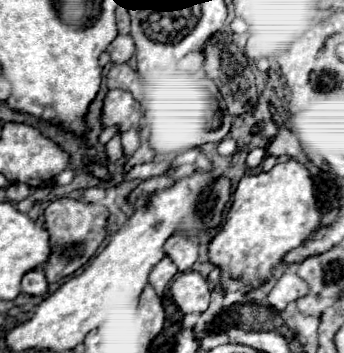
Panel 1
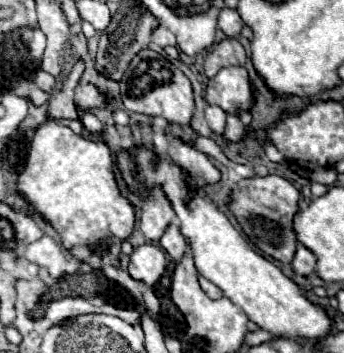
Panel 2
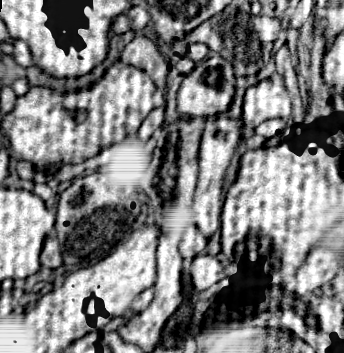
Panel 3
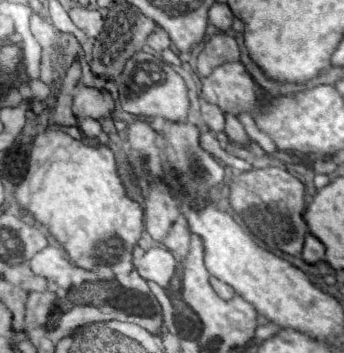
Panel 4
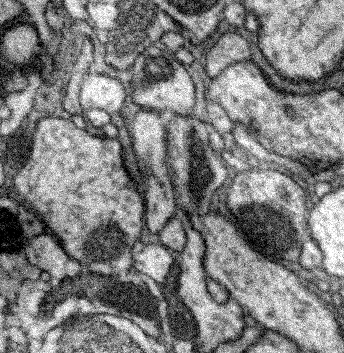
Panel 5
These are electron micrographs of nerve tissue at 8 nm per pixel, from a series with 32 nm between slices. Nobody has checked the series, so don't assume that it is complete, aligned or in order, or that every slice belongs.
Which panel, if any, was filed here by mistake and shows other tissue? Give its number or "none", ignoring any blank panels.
none

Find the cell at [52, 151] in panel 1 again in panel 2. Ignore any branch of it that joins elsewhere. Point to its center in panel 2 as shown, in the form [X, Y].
[322, 135]

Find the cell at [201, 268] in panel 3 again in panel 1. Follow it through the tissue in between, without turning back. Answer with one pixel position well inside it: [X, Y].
[190, 292]

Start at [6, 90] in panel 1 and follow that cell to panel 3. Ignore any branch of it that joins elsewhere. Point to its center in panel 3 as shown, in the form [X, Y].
[21, 54]

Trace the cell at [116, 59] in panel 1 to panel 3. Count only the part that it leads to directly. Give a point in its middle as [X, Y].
[139, 18]

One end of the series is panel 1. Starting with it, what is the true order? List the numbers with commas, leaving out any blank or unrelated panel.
1, 2, 4, 5, 3

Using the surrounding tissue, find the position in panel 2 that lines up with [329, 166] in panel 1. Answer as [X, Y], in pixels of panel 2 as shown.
[13, 129]

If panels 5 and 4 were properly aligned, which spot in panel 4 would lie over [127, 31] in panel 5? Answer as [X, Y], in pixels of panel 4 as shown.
[117, 37]

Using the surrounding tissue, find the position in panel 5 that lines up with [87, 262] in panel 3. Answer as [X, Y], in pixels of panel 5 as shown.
[277, 257]

